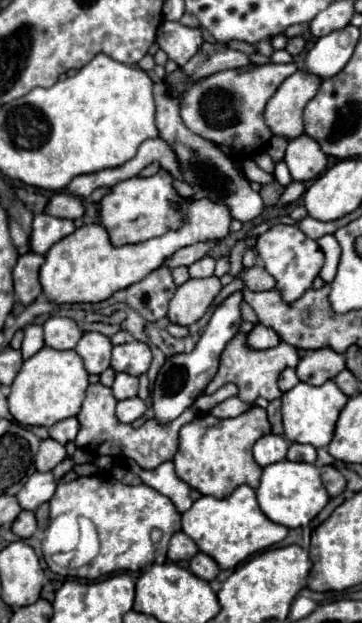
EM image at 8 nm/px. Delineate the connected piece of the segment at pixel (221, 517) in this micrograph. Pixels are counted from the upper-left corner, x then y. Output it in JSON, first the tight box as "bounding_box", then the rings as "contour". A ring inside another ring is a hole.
{"bounding_box":[182,485,288,569],"contour":[[[248,485],[236,487],[234,493],[224,499],[200,497],[198,501],[194,501],[194,505],[186,513],[182,513],[182,531],[190,539],[194,539],[198,549],[210,555],[222,569],[234,569],[250,555],[280,543],[288,535],[288,529],[284,525],[272,523],[260,511],[254,489]]]}

